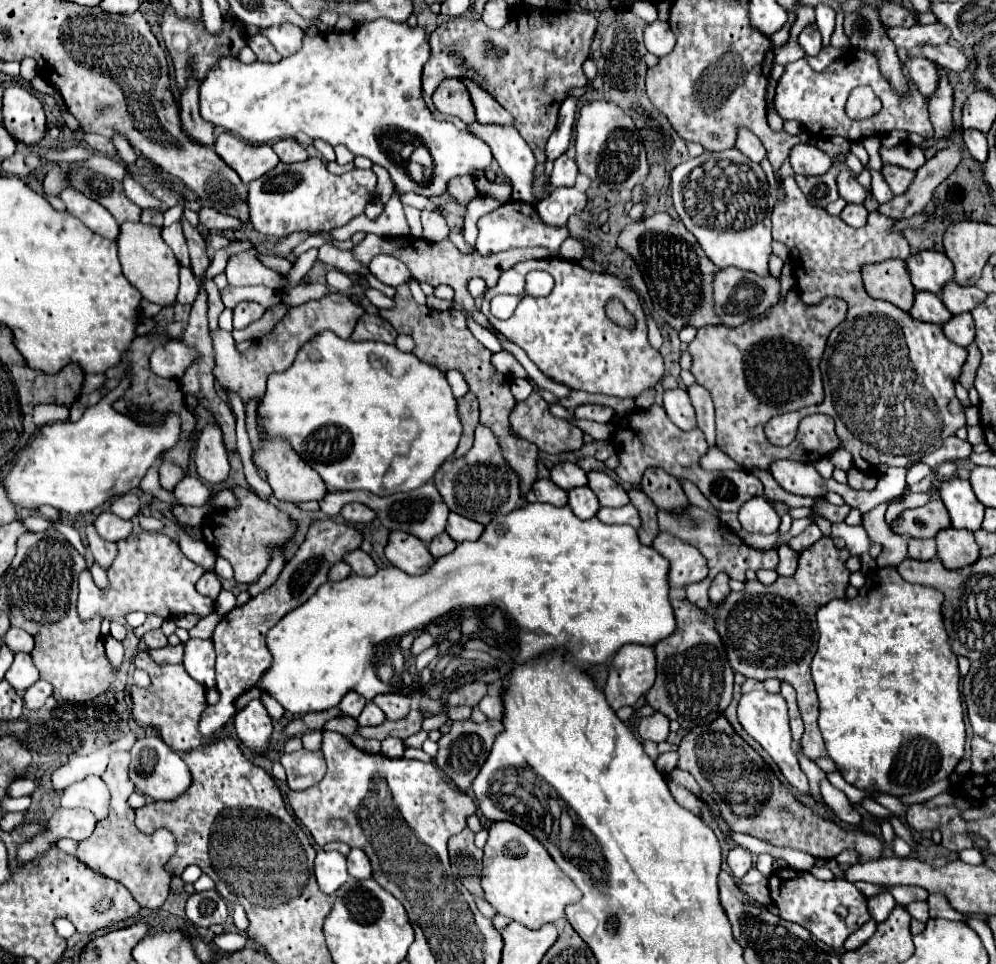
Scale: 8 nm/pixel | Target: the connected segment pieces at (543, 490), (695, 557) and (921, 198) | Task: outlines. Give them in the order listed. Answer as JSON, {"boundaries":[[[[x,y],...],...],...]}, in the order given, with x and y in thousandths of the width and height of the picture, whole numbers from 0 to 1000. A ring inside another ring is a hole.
{"boundaries":[[[[541,497],[527,516],[531,522],[553,522],[559,526],[569,524],[569,511],[553,497]]],[[[664,551],[656,559],[656,570],[660,570],[674,584],[674,590],[672,590],[674,609],[690,609],[710,599],[708,578],[704,578],[704,574],[700,574],[696,565],[676,557],[674,553]]],[[[961,138],[955,140],[955,148],[949,157],[943,157],[935,167],[931,167],[925,175],[921,175],[921,184],[911,200],[905,204],[897,204],[893,211],[883,213],[883,219],[889,223],[895,223],[897,227],[909,227],[909,225],[919,225],[923,223],[931,211],[937,204],[939,194],[953,182],[957,175],[963,171],[967,163],[967,152],[965,152],[965,142]]]]}

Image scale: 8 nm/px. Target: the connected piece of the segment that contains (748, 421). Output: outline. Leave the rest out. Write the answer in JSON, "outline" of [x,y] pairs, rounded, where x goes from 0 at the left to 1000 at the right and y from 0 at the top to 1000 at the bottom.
{"outline":[[[792,302],[784,316],[778,316],[770,323],[768,329],[760,329],[742,339],[706,339],[700,343],[700,350],[692,356],[692,366],[696,368],[694,387],[702,399],[714,406],[718,418],[718,439],[720,439],[720,464],[730,470],[734,476],[744,480],[748,487],[768,487],[772,489],[774,480],[780,476],[796,476],[816,480],[824,474],[834,472],[838,466],[844,466],[842,453],[830,453],[830,466],[792,466],[778,464],[768,453],[768,439],[774,433],[800,426],[804,422],[822,420],[826,416],[826,395],[822,387],[822,374],[826,370],[830,350],[834,341],[838,341],[850,327],[851,317],[848,312],[839,308],[831,308],[816,318],[808,318],[798,302]]]}

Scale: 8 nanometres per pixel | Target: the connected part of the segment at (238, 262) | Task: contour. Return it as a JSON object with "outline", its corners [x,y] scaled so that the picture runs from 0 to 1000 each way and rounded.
{"outline":[[[252,258],[248,262],[234,265],[228,271],[228,291],[234,298],[246,298],[246,296],[268,296],[272,300],[282,300],[282,285],[268,279],[258,269],[260,258]]]}

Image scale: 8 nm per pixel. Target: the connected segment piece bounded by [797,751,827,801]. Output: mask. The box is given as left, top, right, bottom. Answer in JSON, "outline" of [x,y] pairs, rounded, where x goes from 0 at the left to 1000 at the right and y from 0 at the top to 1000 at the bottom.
{"outline":[[[802,779],[802,783],[800,783],[800,787],[802,787],[802,794],[804,794],[804,800],[806,800],[806,802],[810,804],[810,808],[812,808],[812,814],[814,814],[814,818],[816,818],[816,827],[820,827],[820,831],[824,831],[822,810],[830,806],[828,800],[824,800],[824,798],[822,798],[812,785],[808,785],[804,779]]]}

